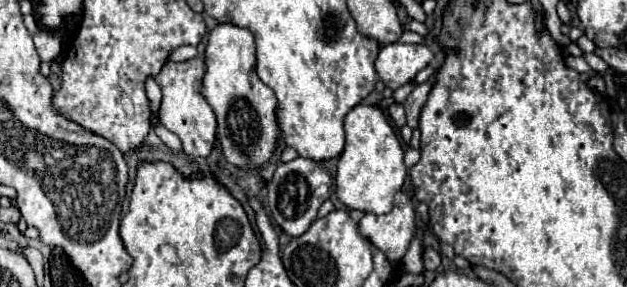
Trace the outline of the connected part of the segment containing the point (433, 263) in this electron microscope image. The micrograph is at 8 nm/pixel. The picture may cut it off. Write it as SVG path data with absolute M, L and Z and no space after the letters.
M427 247L425 253L423 253L423 263L425 263L427 271L435 271L441 265L441 253L431 249L431 247Z

